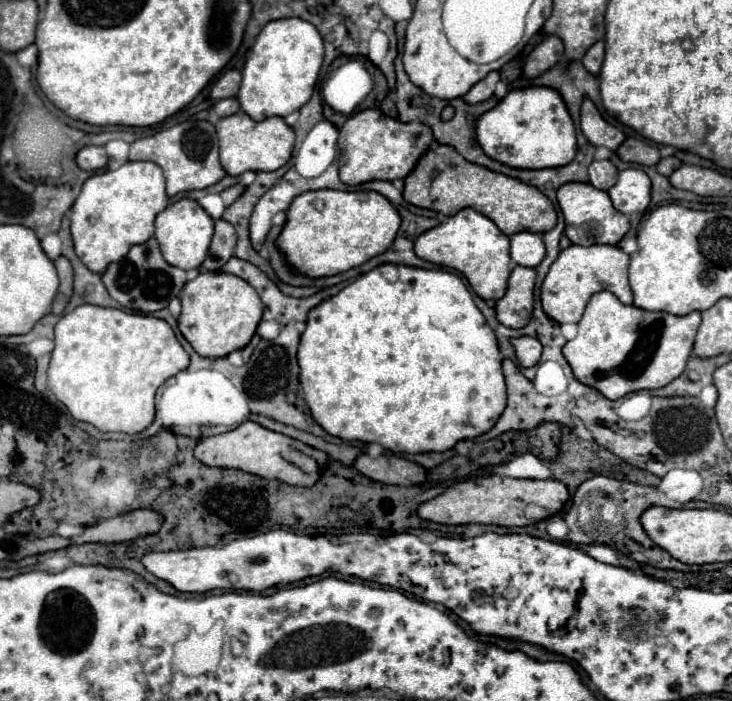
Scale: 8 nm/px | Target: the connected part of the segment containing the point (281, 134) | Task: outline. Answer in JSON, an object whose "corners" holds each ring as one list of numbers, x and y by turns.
{"corners":[[240,111,230,117,222,117,216,123,216,133,220,139,220,163,228,175,242,175,246,171,276,171,290,159,294,147,294,131,282,117,252,121]]}

